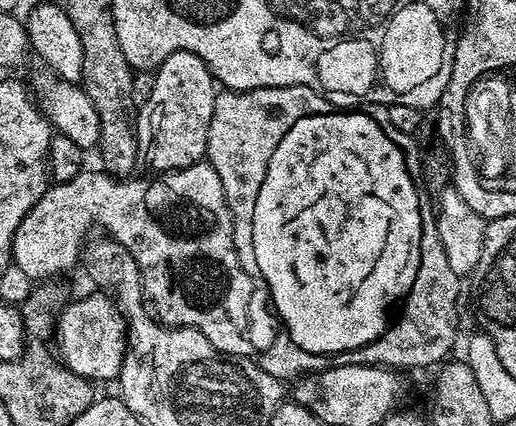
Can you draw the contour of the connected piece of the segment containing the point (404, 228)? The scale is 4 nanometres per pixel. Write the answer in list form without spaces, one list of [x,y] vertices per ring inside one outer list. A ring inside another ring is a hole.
[[[341,107],[334,113],[324,113],[322,119],[314,115],[308,121],[302,121],[296,125],[296,129],[278,147],[278,153],[274,154],[274,161],[266,161],[270,166],[270,175],[264,175],[262,187],[259,188],[258,199],[254,204],[254,217],[251,226],[253,233],[255,261],[258,262],[258,277],[267,286],[272,299],[273,307],[279,314],[279,320],[283,328],[302,347],[302,351],[311,353],[349,353],[358,347],[366,347],[374,343],[378,335],[386,335],[386,325],[398,311],[398,307],[410,297],[410,291],[416,289],[416,283],[420,279],[420,269],[424,263],[422,253],[422,193],[429,193],[422,171],[414,173],[412,165],[408,161],[408,153],[402,143],[392,139],[386,131],[386,127],[366,112],[364,119],[363,107]]]

